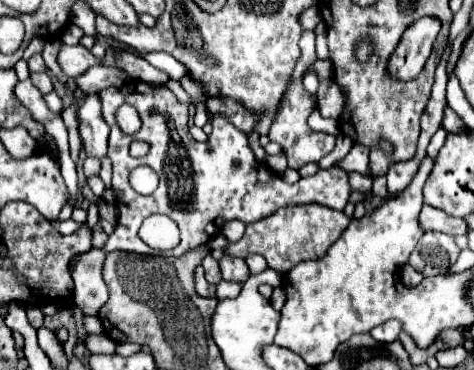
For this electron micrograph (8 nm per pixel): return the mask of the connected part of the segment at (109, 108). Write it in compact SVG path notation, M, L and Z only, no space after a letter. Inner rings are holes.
M129 81L121 89L109 87L101 91L101 103L103 103L103 119L111 127L109 135L109 151L107 155L113 161L113 191L115 191L115 203L119 209L119 221L115 227L115 233L109 237L105 247L91 249L87 253L75 255L69 261L69 271L75 283L73 291L73 303L83 311L83 315L97 315L99 309L109 299L109 289L103 281L103 263L105 257L113 251L129 251L139 255L173 255L181 257L187 251L197 249L199 245L205 245L217 231L207 231L207 225L217 223L223 225L231 219L239 219L243 223L255 223L269 215L273 215L279 207L293 207L293 205L325 205L331 209L341 211L349 201L349 181L347 173L339 167L321 169L313 177L301 177L297 183L289 185L277 175L273 169L263 165L253 149L249 147L247 135L239 131L235 125L227 121L227 117L219 119L219 139L209 139L205 143L197 143L187 127L187 113L189 103L179 103L177 97L167 89L153 89L151 85L143 81ZM123 105L135 105L139 117L141 117L141 129L135 135L125 135L117 121L115 111ZM151 107L157 107L157 115L151 115ZM133 139L149 143L149 153L145 157L131 157L129 155L129 143ZM139 165L149 165L159 175L159 187L143 197L129 185L129 173L131 169ZM153 213L165 213L169 215L181 229L181 243L175 249L169 251L157 251L145 245L137 231L145 217ZM85 261L91 261L87 267Z

